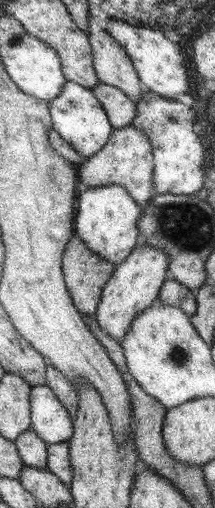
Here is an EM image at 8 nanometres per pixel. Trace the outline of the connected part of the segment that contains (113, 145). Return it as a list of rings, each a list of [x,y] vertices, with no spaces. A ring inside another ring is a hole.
[[[131,123],[124,128],[113,130],[107,143],[85,163],[77,166],[77,192],[109,184],[119,184],[126,189],[134,202],[145,206],[156,194],[152,182],[153,170],[151,144],[147,136]]]

